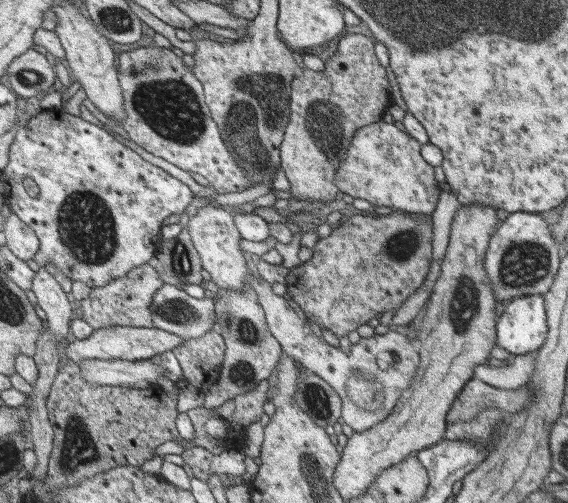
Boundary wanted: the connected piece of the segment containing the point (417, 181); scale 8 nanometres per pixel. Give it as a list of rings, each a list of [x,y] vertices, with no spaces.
[[[374,122],[356,128],[348,142],[346,157],[333,177],[342,194],[364,199],[372,206],[430,214],[435,210],[432,205],[439,203],[432,167],[418,155],[418,140],[390,123]]]

